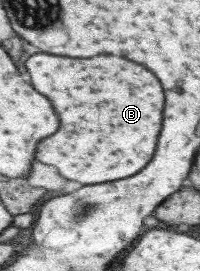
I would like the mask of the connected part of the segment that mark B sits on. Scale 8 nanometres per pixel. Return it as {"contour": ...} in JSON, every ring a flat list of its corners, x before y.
{"contour":[[45,53,31,55,25,61,25,69,31,77,35,91,39,91,49,99,59,119,59,129,53,135,41,139,41,143,37,143,35,149,37,161,45,165,53,165,61,177,79,181,81,185,131,177,141,167,147,165,155,149,155,139,161,127,161,109,163,109,161,85,147,69,123,57,113,57,113,55,71,59,71,57,57,57]]}

